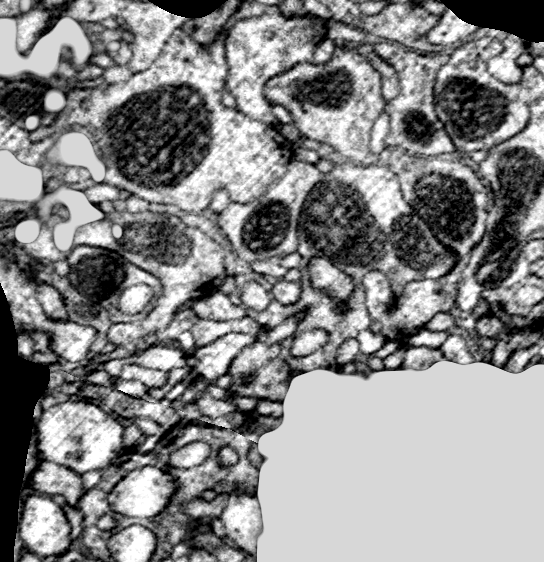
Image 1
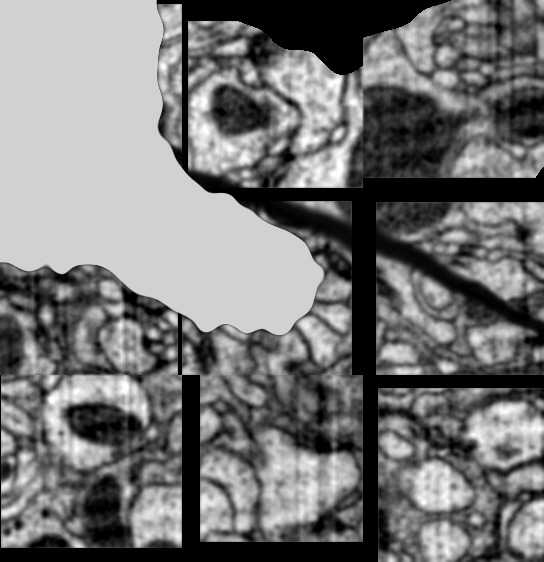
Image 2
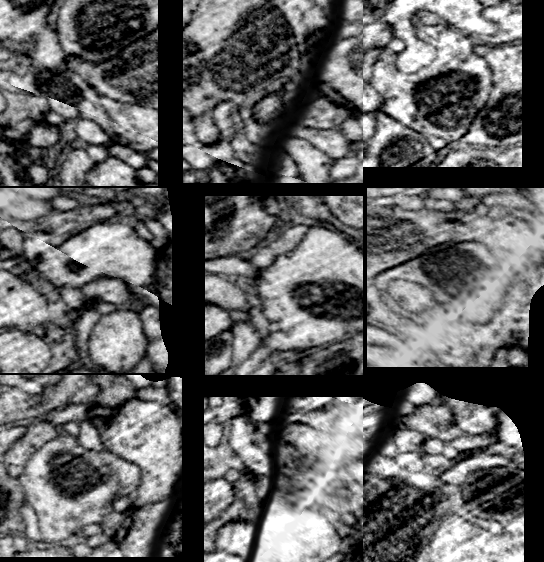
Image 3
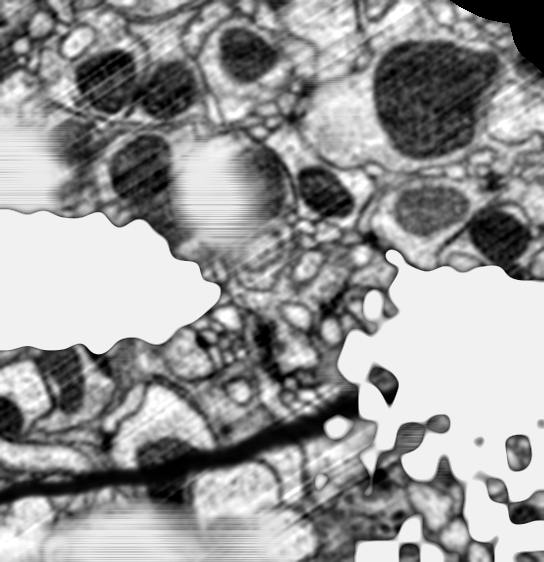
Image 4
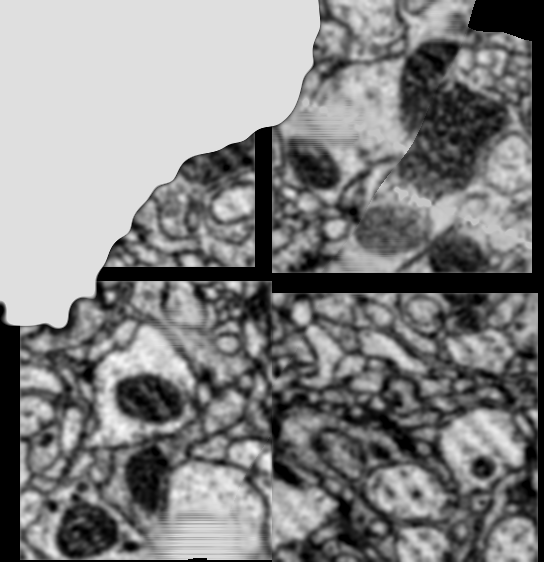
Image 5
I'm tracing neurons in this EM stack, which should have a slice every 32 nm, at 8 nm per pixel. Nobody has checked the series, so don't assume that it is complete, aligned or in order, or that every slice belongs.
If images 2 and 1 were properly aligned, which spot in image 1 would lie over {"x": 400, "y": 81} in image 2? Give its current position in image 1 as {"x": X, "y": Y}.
{"x": 161, "y": 79}

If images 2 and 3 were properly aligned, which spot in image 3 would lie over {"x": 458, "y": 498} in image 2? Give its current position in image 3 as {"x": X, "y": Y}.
{"x": 31, "y": 311}

